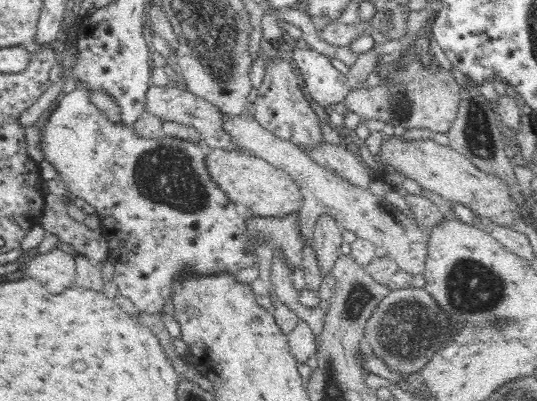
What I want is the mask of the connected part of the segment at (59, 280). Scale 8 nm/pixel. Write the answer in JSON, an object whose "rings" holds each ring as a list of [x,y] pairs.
{"rings":[[[54,248],[23,264],[27,276],[41,280],[49,292],[65,292],[75,276],[75,262],[69,252]]]}

